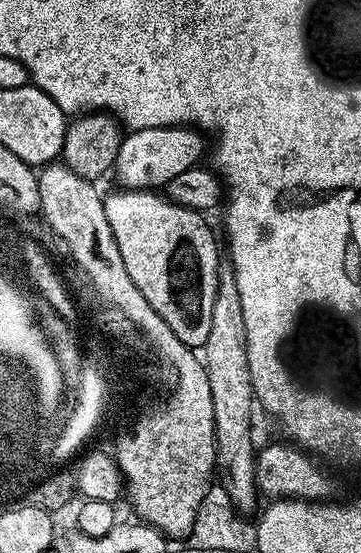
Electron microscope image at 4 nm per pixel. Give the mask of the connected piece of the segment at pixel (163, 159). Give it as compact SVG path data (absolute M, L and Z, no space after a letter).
M179 124L133 128L121 139L114 176L121 180L124 188L163 189L164 185L170 182L170 178L178 178L178 174L186 174L186 170L201 163L200 155L204 152L203 138L205 139L195 127Z

